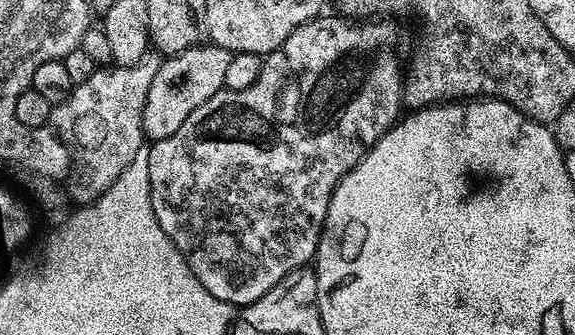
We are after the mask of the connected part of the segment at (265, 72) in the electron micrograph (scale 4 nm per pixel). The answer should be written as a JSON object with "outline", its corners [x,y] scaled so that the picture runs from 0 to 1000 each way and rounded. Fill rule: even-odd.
{"outline":[[[551,51],[511,87],[511,99],[497,110],[490,140],[464,164],[456,194],[456,218],[435,266],[384,266],[372,278],[372,290],[344,313],[344,325],[337,325],[337,337],[330,337],[330,349],[317,361],[317,385],[310,385],[310,397],[270,418],[261,439],[261,564],[264,621],[268,648],[275,648],[275,672],[282,672],[289,707],[296,707],[296,719],[303,719],[303,731],[318,755],[320,776],[332,791],[344,839],[351,839],[351,851],[358,851],[358,863],[365,863],[365,875],[372,875],[379,899],[400,904],[410,922],[423,922],[433,904],[449,899],[449,887],[470,875],[470,863],[482,857],[499,821],[544,776],[586,552],[602,528],[602,516],[609,516],[633,478],[635,457],[699,343],[699,239],[692,230],[692,188],[678,179],[675,119],[664,69],[607,63],[598,51],[563,54]]]}

